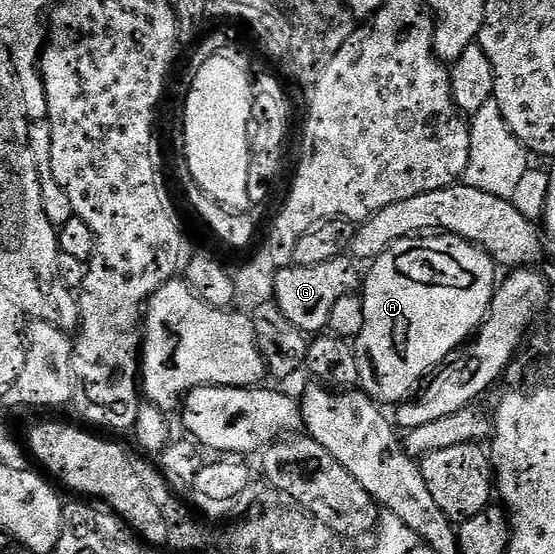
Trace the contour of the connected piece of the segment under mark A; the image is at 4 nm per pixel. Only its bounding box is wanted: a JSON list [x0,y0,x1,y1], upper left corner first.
[354,232,497,404]

